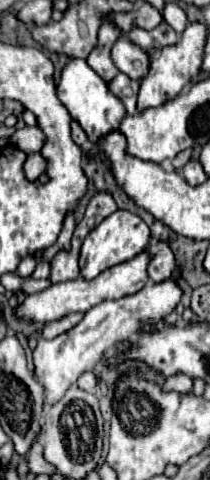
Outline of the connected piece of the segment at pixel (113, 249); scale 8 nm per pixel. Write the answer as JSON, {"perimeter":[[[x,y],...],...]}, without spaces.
{"perimeter":[[[118,209],[109,218],[105,218],[97,228],[93,228],[89,232],[89,236],[85,238],[85,242],[81,246],[81,256],[79,256],[81,276],[85,280],[93,280],[101,272],[105,272],[107,268],[117,266],[117,264],[137,256],[141,250],[145,250],[147,244],[149,244],[149,228],[147,228],[147,224],[137,214]]]}

